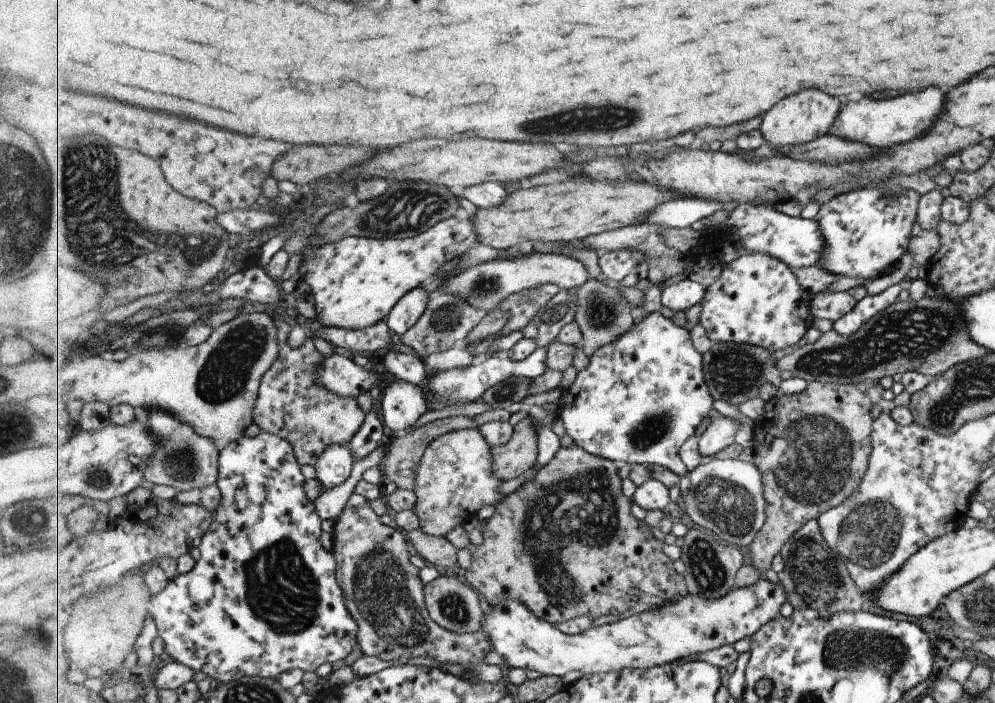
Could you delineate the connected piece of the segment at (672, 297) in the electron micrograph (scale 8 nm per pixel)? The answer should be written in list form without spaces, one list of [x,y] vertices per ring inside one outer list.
[[[685,279],[674,285],[665,286],[661,292],[661,304],[672,310],[689,310],[705,298],[707,287],[699,282]]]

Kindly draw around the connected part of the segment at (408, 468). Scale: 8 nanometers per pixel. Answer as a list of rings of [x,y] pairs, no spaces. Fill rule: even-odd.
[[[452,416],[428,422],[418,429],[412,431],[409,430],[409,432],[405,434],[400,434],[394,440],[393,444],[389,446],[388,453],[386,454],[386,458],[384,460],[384,474],[386,480],[395,482],[398,488],[414,491],[416,489],[416,478],[420,464],[423,460],[423,455],[427,452],[429,445],[434,440],[437,440],[440,436],[446,435],[447,433],[453,431],[461,429],[477,429],[479,427],[480,426],[475,424],[473,417]]]

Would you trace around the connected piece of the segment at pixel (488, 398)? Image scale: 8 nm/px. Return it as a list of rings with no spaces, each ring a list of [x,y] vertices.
[[[511,377],[490,388],[482,400],[492,408],[509,410],[510,406],[514,404],[526,403],[530,396],[533,381],[534,379],[528,379],[527,377]]]

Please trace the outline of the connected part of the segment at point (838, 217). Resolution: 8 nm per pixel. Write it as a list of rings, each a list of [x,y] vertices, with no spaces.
[[[860,188],[832,197],[819,204],[814,215],[816,224],[825,240],[825,251],[822,252],[820,269],[832,275],[851,276],[853,278],[875,278],[889,274],[900,256],[908,248],[911,226],[916,222],[916,206],[920,195],[912,189],[897,188],[892,195],[884,195],[878,188]]]

